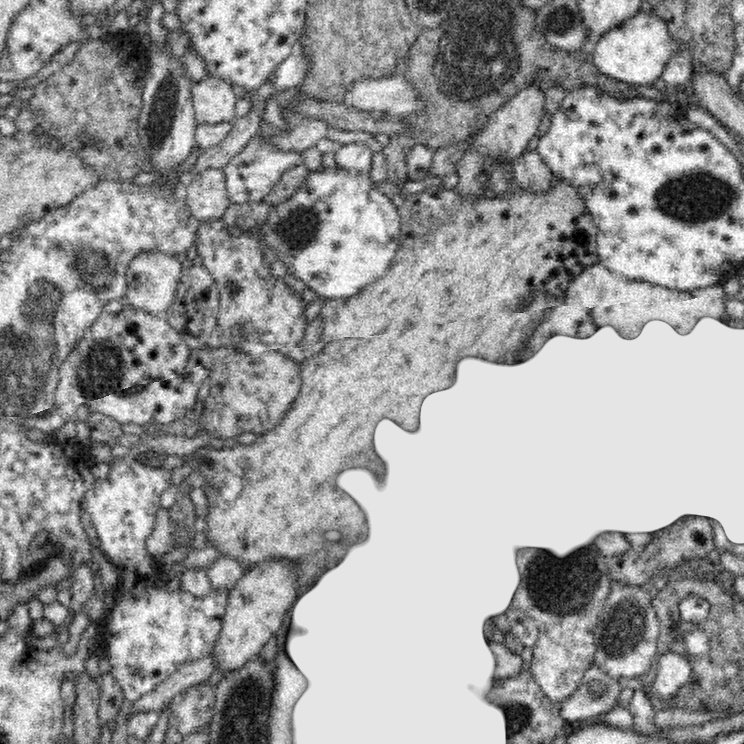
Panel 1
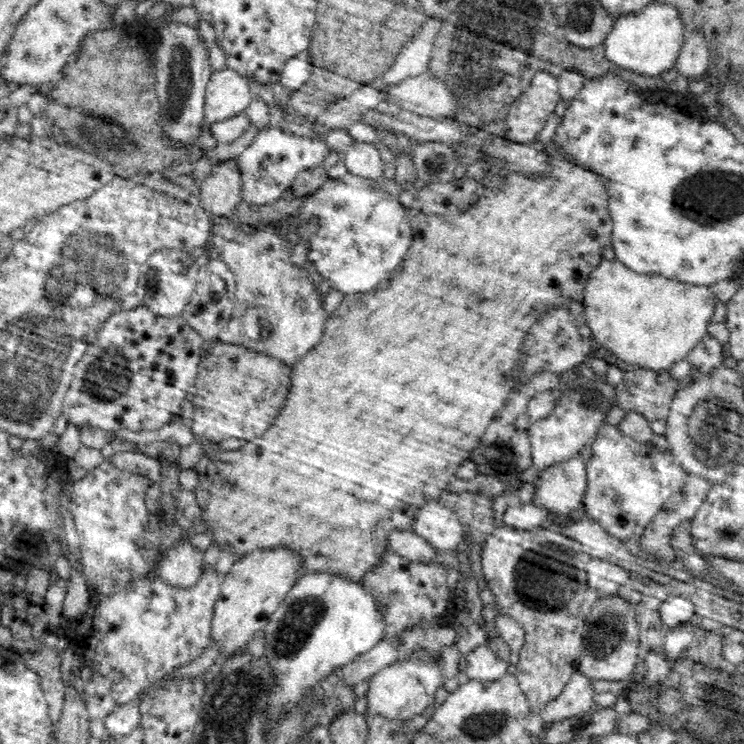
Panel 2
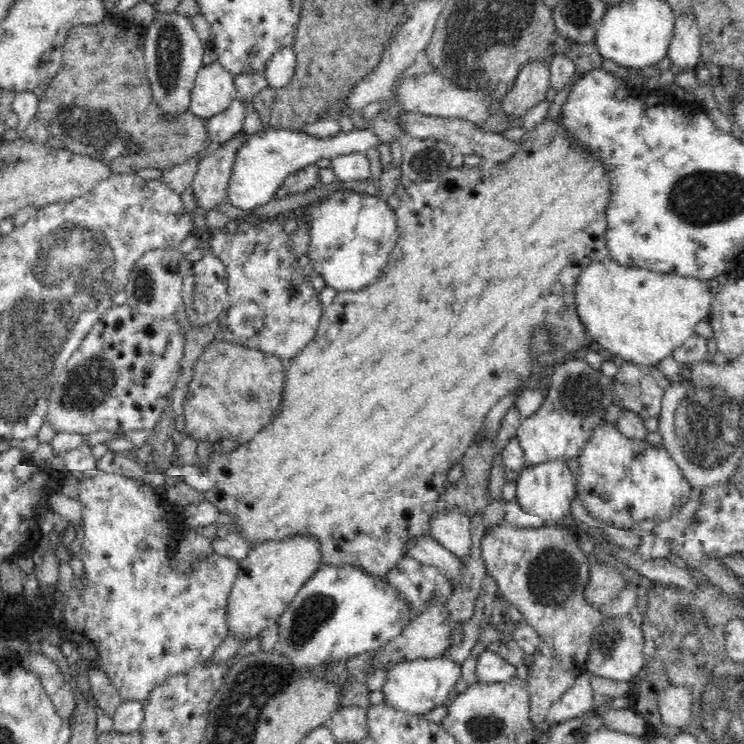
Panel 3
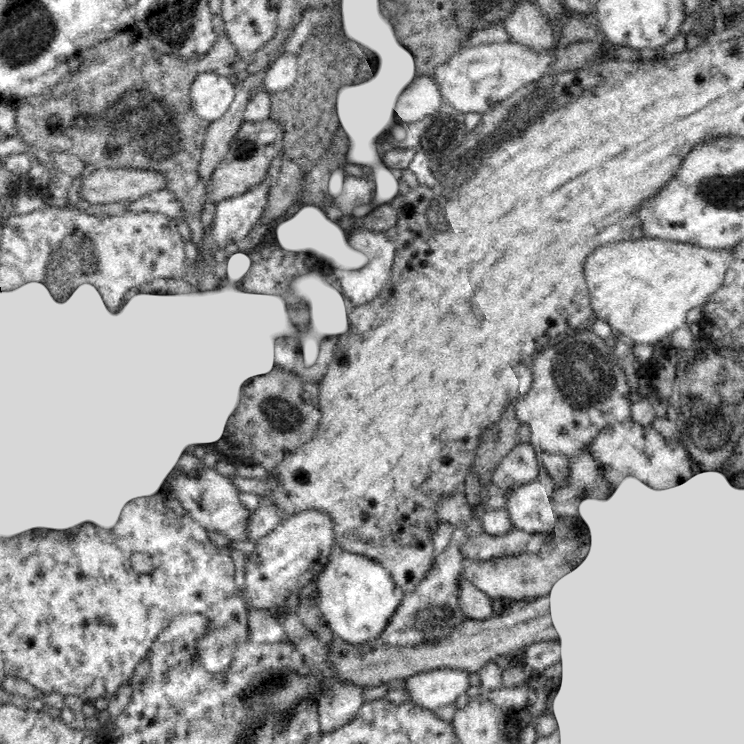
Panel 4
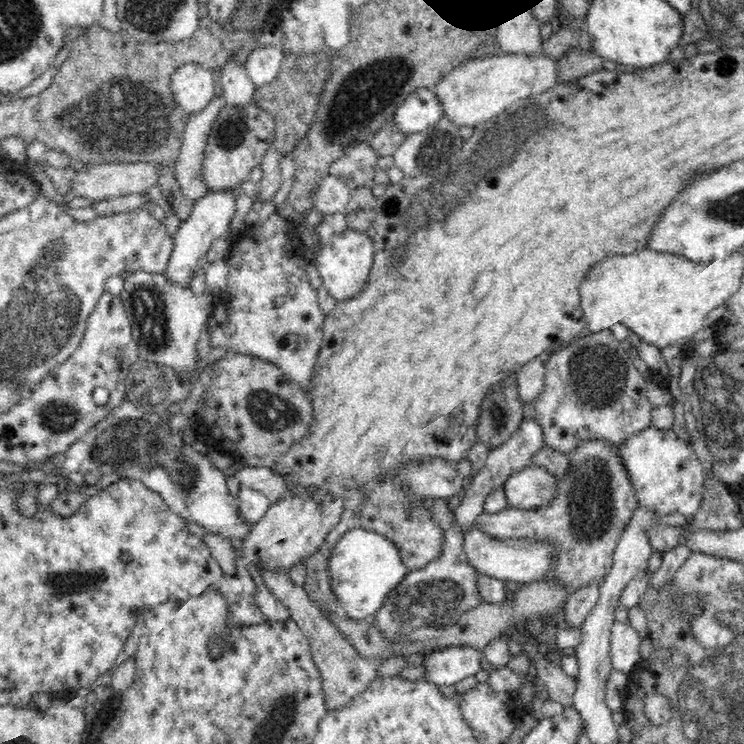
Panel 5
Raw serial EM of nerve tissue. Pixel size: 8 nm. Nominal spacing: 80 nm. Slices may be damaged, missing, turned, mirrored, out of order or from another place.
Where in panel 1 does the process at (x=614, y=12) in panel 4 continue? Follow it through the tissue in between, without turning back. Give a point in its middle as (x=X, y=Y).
(x=637, y=52)

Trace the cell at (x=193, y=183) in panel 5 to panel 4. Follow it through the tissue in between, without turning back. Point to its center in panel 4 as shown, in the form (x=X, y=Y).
(x=222, y=132)

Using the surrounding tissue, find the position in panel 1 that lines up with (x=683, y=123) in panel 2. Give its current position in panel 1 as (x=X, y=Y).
(x=669, y=125)

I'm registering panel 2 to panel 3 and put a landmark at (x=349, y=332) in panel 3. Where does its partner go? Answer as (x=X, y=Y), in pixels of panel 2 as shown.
(x=358, y=333)

